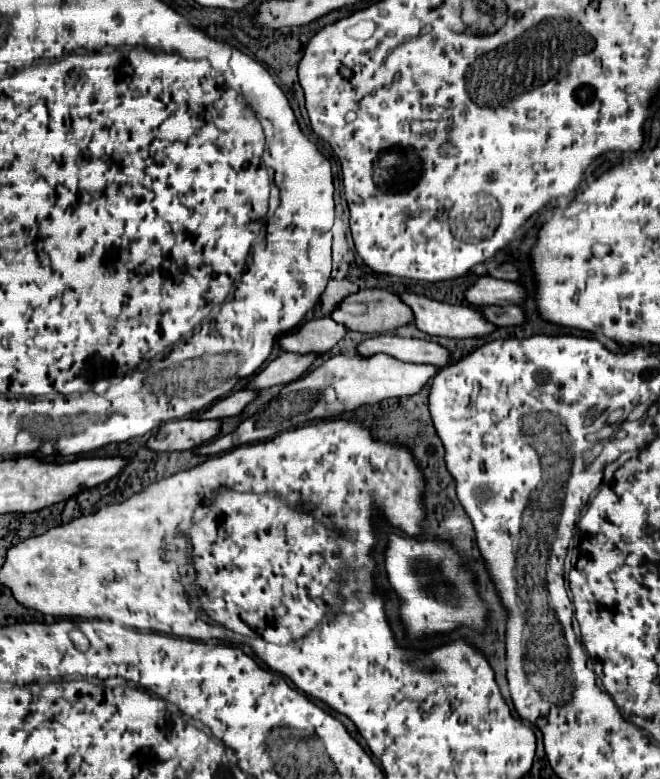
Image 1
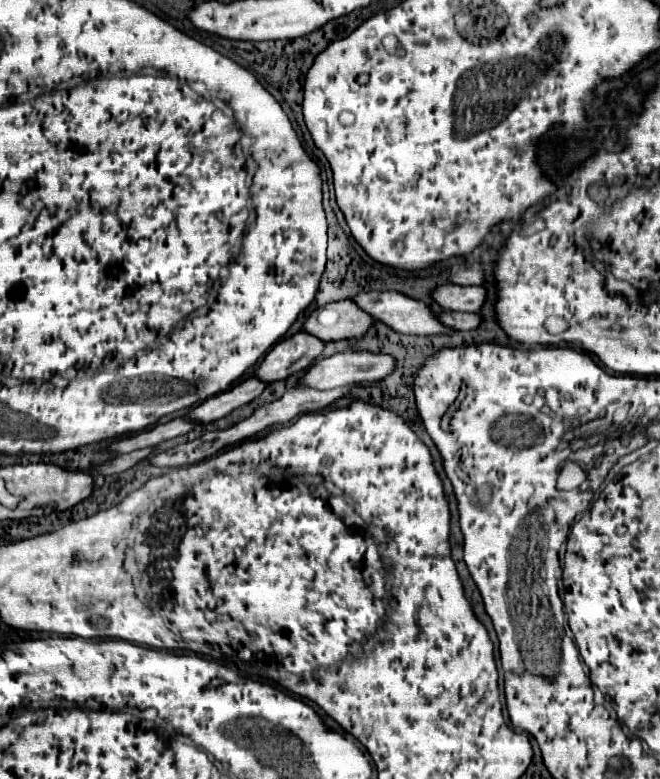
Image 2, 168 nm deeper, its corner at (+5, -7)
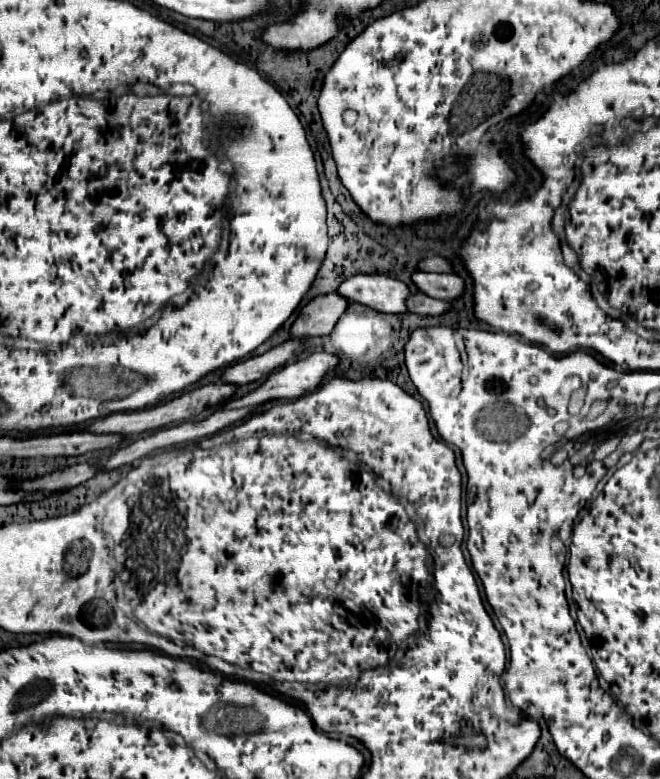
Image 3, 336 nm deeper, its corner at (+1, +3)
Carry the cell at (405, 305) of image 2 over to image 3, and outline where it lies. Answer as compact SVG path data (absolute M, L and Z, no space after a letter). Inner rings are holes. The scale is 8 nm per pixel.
M353 275L347 277L335 293L381 313L405 313L409 287L387 275Z

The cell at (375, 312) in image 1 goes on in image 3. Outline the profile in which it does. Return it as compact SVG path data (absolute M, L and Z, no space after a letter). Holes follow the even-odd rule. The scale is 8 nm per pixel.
M327 293L311 299L291 325L291 337L323 337L329 335L335 321L345 313L349 301L341 295Z

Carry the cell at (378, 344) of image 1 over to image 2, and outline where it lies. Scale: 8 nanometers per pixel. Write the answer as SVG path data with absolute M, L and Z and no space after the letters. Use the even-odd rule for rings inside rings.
M345 351L311 365L303 385L315 389L335 389L359 381L381 381L397 367L397 359L387 353Z

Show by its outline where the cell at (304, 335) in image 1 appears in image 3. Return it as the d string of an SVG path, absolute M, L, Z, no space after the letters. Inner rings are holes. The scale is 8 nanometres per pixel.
M291 339L283 345L273 347L271 351L259 355L259 357L251 357L247 361L239 361L231 367L225 369L221 381L223 383L231 383L231 385L245 385L257 379L267 377L273 369L281 367L287 363L287 359L291 359L293 355L297 355L301 351L301 347L305 347L299 339Z

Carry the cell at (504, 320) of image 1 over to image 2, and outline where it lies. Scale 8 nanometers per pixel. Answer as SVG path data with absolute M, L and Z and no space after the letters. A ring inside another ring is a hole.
M441 313L437 315L445 325L455 327L457 331L469 331L469 329L477 329L483 321L483 317L479 313Z

